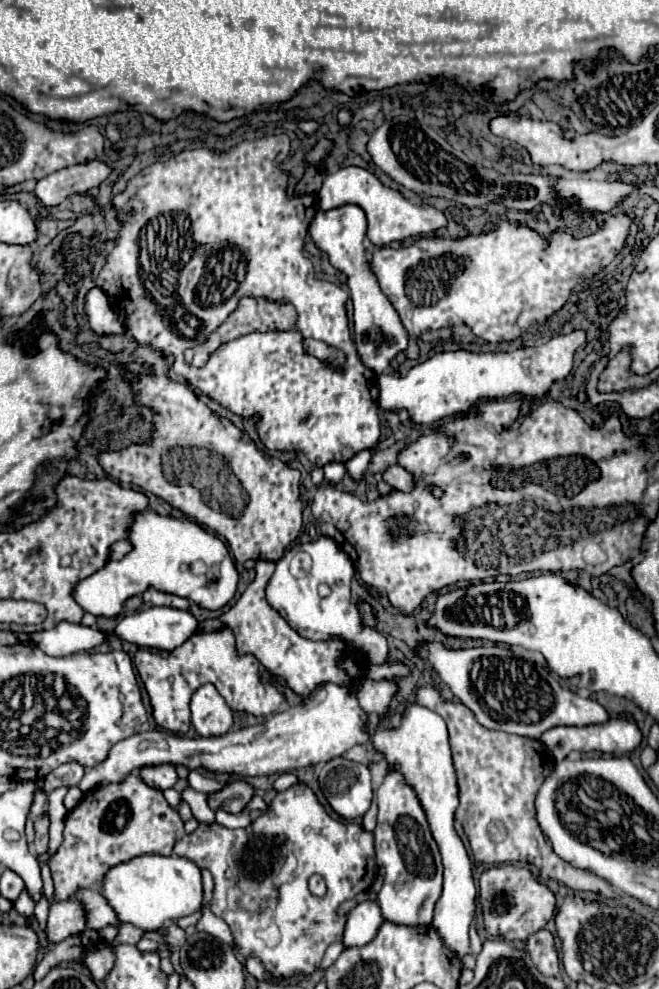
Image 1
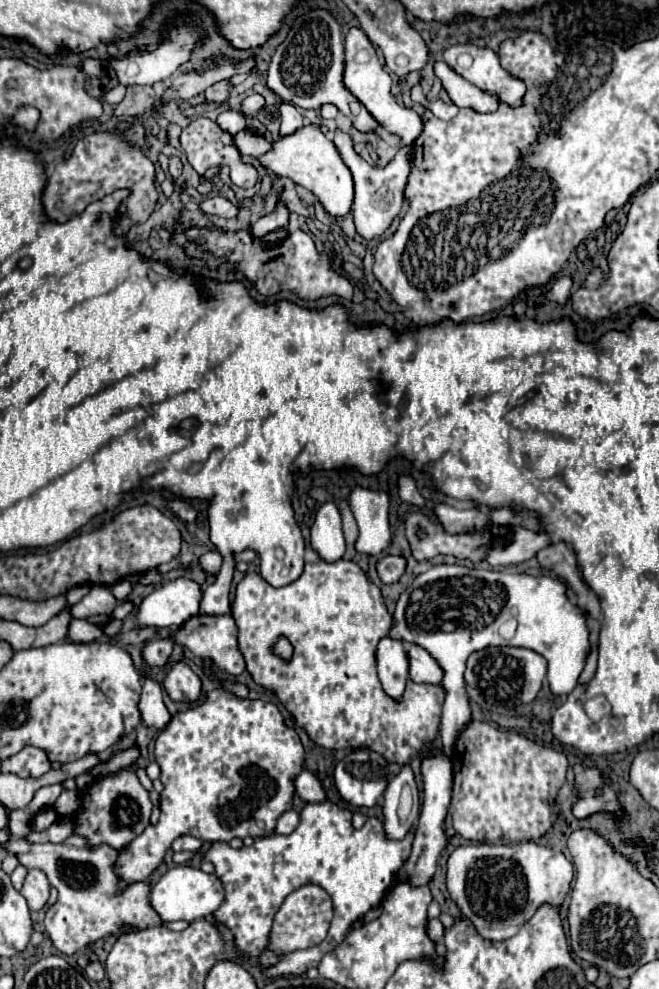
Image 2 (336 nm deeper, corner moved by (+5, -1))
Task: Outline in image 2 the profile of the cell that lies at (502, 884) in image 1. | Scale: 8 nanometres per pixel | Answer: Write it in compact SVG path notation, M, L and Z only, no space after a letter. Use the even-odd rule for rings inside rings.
M472 841L470 844L457 847L447 861L447 889L453 903L459 907L465 919L473 923L477 933L485 939L499 941L513 937L527 919L543 905L551 903L551 907L561 907L565 895L569 893L573 879L573 865L567 861L563 853L555 853L549 847L537 845L533 841L519 845L487 845L487 843Z

